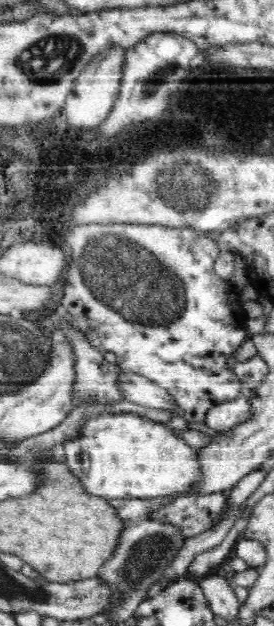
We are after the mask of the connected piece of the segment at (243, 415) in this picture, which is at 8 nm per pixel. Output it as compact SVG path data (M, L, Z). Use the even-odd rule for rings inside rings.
M242 393L235 400L214 407L199 428L210 433L231 430L237 424L251 420L251 416L253 416L253 407L251 407L251 402L249 402L247 396Z

